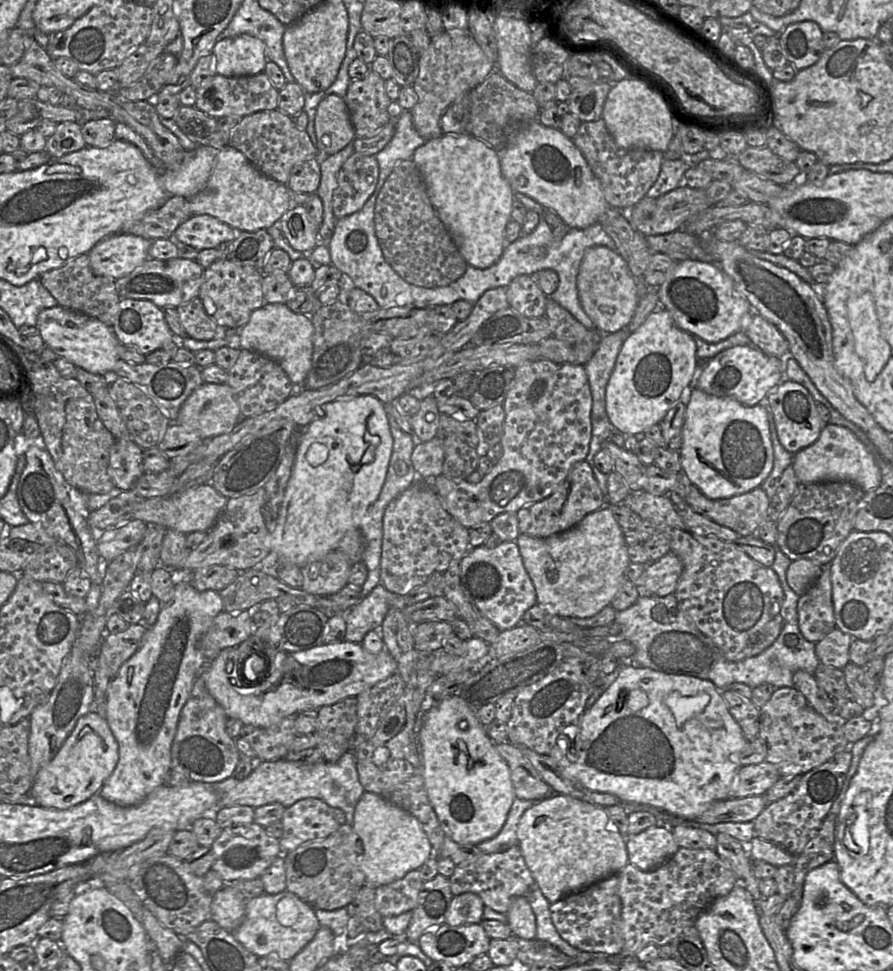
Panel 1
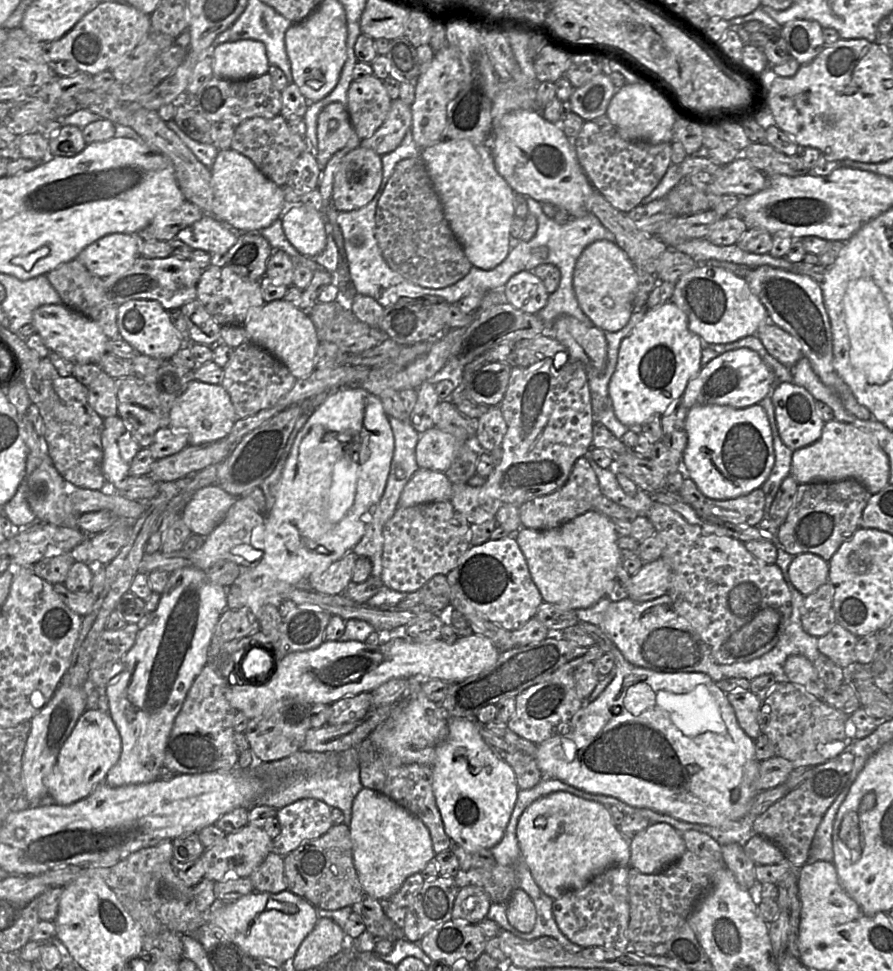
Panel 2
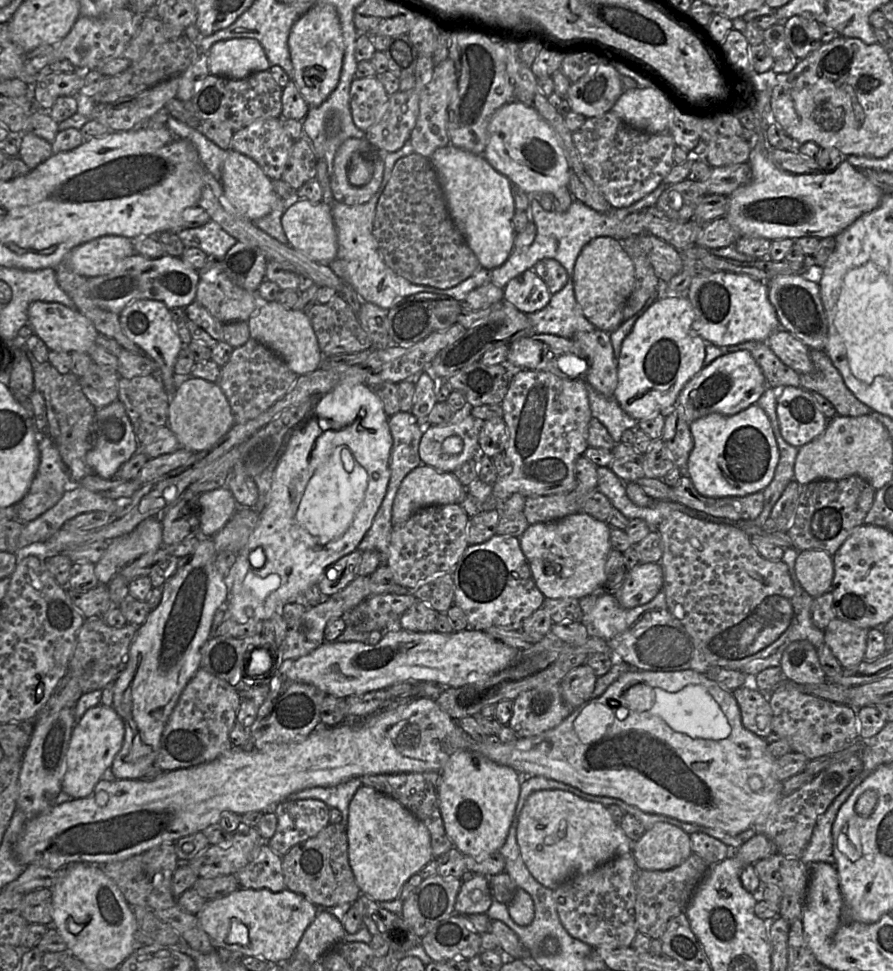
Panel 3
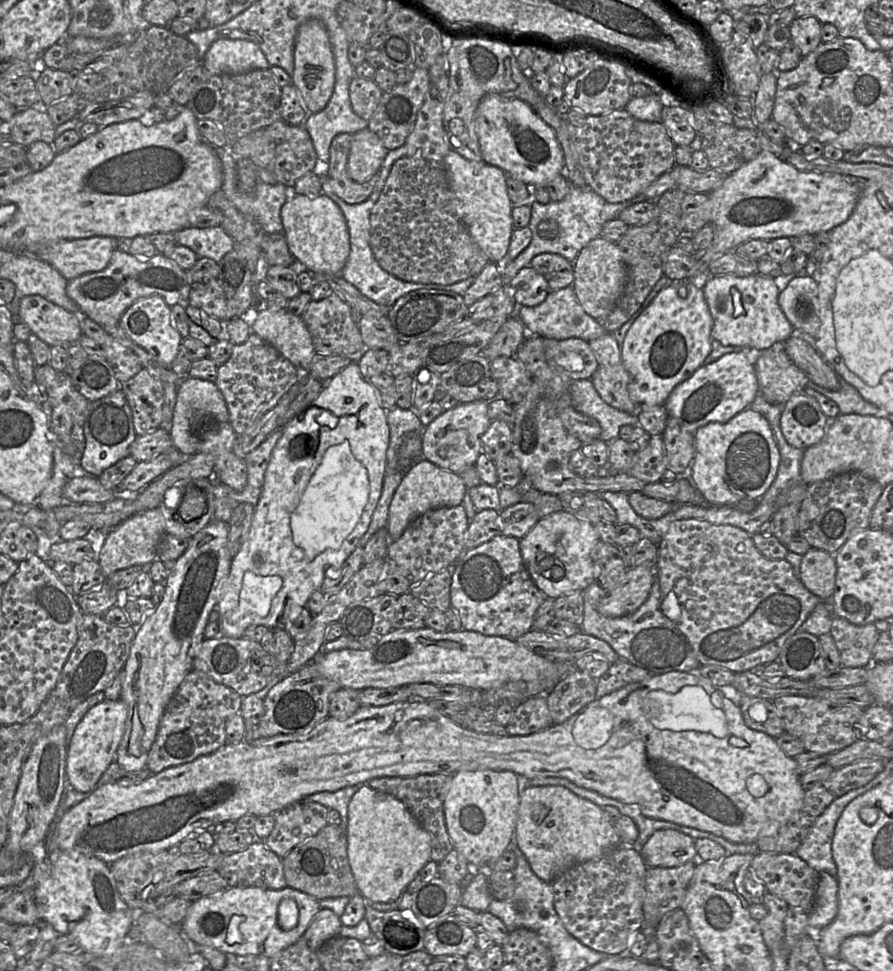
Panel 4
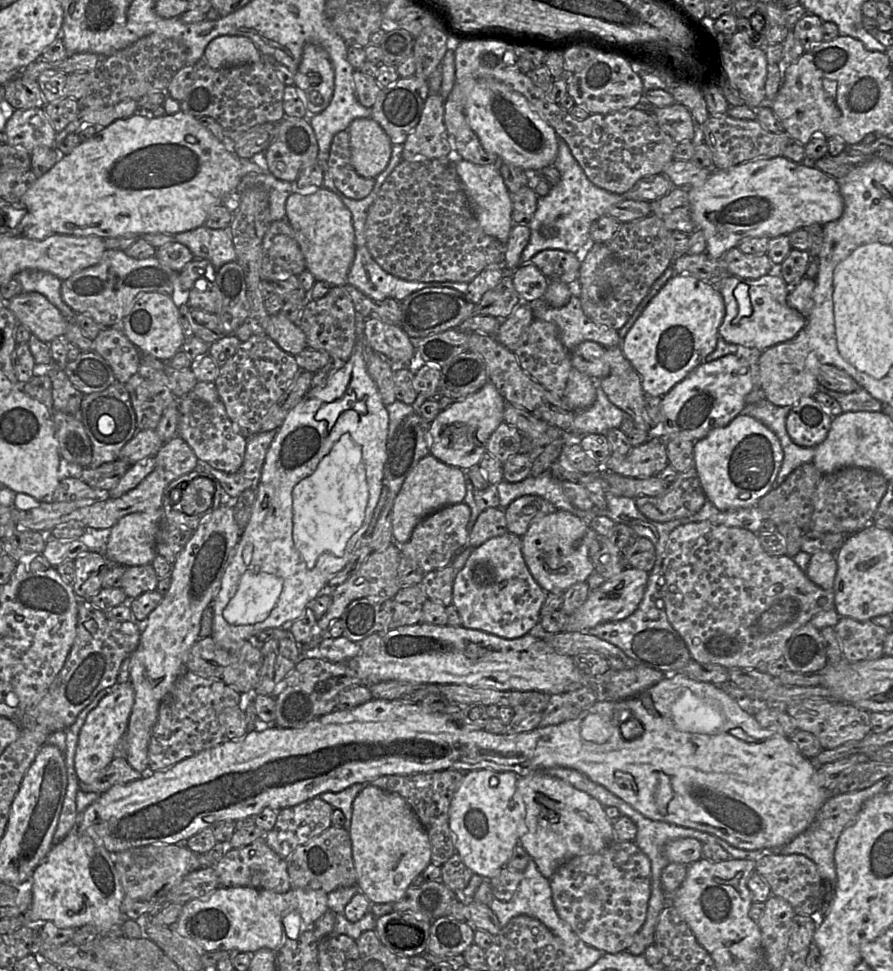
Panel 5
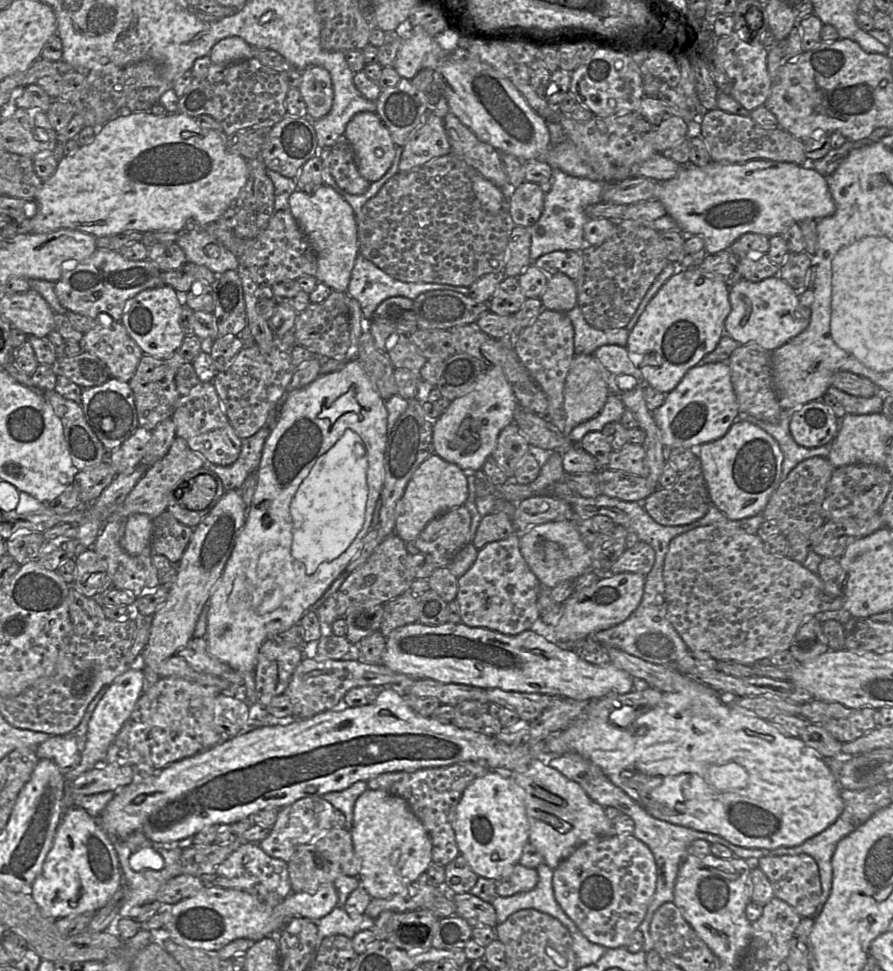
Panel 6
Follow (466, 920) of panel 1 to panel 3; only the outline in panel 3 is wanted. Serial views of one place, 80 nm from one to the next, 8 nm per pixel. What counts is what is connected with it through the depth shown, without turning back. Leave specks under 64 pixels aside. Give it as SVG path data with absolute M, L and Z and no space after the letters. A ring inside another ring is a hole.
M476 874L472 878L462 881L455 903L455 914L485 914L492 902L488 876Z

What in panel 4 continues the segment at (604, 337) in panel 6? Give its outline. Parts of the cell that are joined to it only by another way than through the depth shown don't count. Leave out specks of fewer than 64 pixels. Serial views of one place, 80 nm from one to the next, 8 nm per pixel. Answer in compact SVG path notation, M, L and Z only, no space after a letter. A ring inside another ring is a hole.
M572 286L550 291L547 298L535 307L518 306L513 316L520 318L528 333L557 340L580 338L591 341L608 332L599 321L585 312Z

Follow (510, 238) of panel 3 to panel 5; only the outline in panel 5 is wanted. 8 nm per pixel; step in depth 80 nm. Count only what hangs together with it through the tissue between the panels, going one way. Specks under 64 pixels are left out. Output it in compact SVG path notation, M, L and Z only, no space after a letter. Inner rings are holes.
M455 158L455 167L467 195L472 212L482 230L490 236L506 244L513 227L511 218L511 195L504 183L499 165L481 166L463 158Z

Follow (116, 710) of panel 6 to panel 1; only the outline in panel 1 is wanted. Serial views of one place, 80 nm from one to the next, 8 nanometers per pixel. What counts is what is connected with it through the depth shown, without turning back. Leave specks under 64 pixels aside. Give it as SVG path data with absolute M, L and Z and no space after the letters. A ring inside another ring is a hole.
M95 711L80 717L54 758L33 779L30 796L37 806L67 810L99 793L119 759L119 746L106 719Z

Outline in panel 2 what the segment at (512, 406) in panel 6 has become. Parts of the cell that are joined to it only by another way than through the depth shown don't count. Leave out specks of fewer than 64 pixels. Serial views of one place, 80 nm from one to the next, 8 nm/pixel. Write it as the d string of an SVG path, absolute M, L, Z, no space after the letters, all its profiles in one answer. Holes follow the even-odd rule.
M432 427L423 432L416 445L415 456L419 469L445 472L466 440Z

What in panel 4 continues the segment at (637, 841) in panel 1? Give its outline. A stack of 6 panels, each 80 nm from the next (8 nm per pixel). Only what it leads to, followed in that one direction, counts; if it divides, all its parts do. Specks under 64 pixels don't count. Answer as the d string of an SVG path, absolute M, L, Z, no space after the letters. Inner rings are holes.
M672 829L654 832L640 854L648 868L674 868L697 861L695 840Z

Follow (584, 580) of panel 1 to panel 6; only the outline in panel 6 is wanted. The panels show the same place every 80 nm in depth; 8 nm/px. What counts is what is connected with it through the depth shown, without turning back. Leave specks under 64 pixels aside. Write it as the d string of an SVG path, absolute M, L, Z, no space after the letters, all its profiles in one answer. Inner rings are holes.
M571 519L536 525L519 535L520 552L542 587L552 589L559 583L575 580L592 571L591 552Z

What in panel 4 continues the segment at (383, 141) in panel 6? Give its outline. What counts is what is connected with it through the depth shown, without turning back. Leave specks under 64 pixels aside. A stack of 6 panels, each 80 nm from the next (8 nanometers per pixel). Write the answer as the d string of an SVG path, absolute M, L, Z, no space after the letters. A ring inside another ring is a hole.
M369 128L353 134L348 156L347 172L352 180L364 183L380 171L389 150Z

